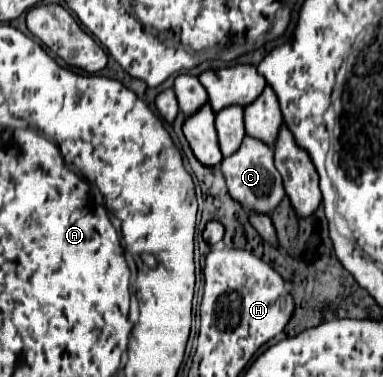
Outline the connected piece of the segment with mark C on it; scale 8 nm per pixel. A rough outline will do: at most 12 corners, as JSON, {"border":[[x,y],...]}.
{"border":[[246,136],[222,160],[230,196],[272,214],[284,198],[274,150]]}

